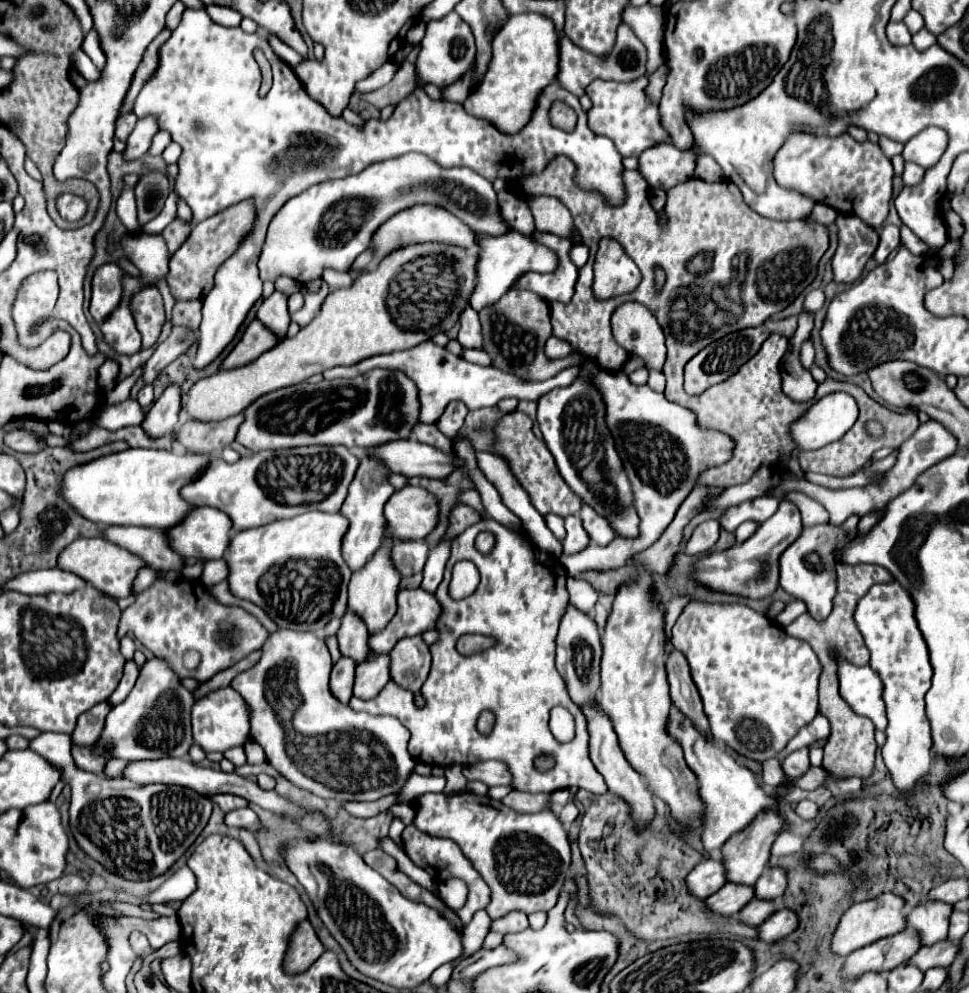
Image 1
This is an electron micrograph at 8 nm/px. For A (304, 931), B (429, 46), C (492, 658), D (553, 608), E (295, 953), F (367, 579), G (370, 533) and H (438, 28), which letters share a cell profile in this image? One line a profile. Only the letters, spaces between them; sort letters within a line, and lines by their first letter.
A E
B H
C D
F
G

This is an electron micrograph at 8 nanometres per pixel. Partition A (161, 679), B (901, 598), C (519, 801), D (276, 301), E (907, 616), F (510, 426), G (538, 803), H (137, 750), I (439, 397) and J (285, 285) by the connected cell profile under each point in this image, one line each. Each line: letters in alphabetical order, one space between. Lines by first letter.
A H
B E
C G
D
F
I
J

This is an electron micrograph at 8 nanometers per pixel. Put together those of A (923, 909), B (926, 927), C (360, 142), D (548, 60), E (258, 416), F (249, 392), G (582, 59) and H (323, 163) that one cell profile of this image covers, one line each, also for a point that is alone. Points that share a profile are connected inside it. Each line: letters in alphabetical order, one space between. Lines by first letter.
A B
C H
D
E
F
G

